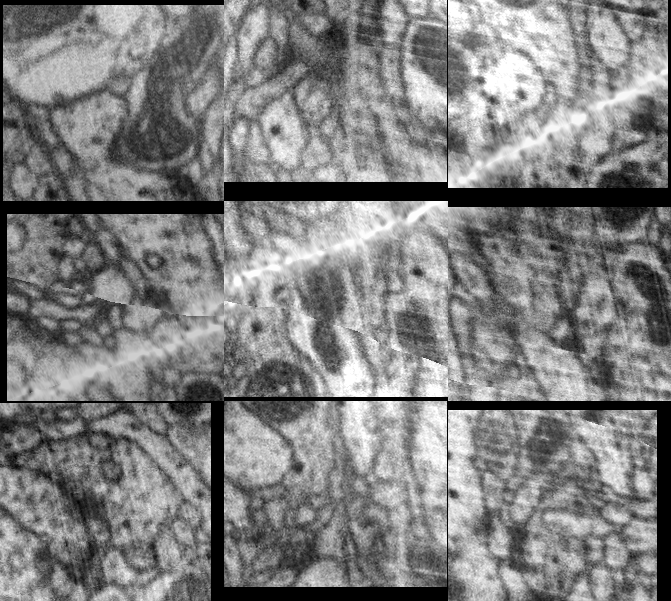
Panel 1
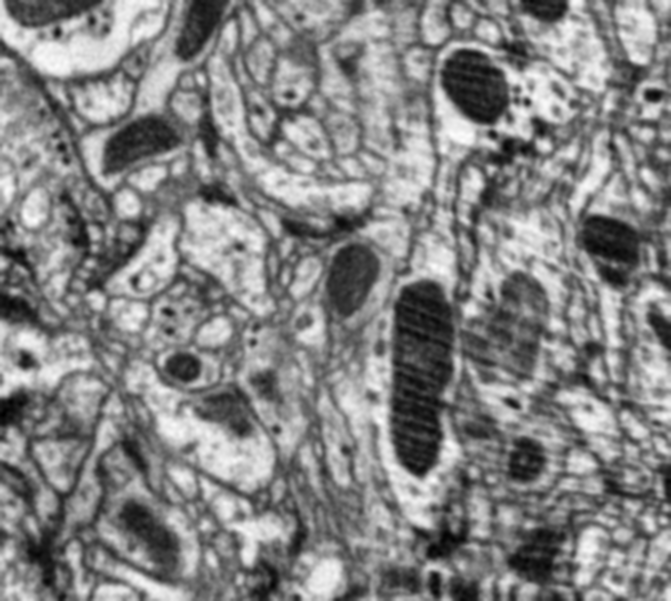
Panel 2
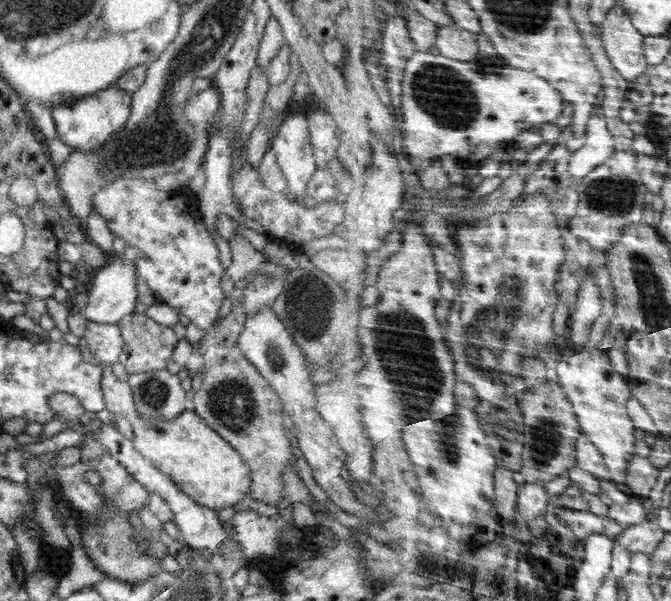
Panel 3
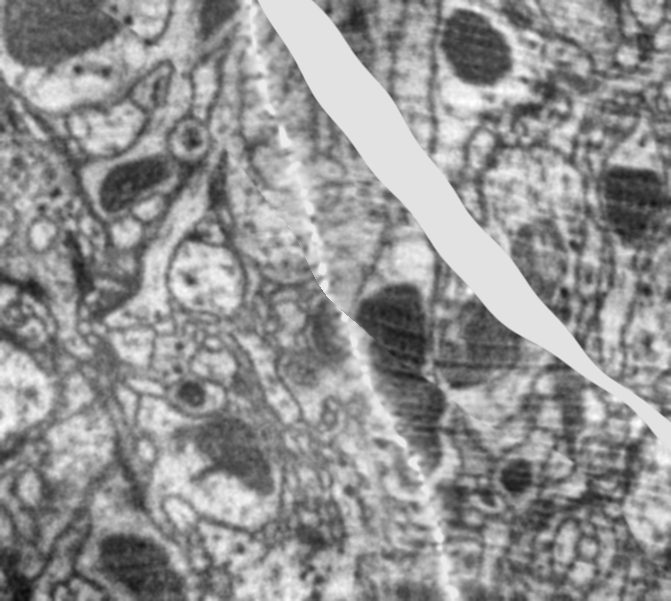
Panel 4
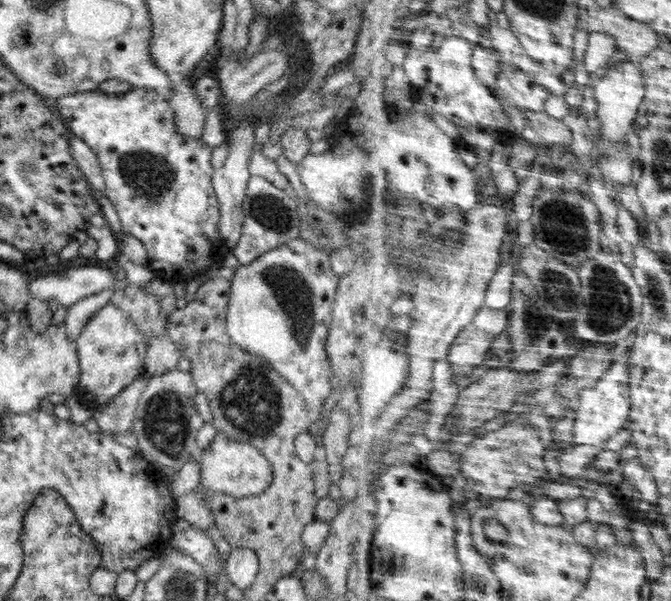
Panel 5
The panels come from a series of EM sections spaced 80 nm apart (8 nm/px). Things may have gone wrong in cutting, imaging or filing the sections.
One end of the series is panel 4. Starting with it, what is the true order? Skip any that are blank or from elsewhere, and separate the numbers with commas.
4, 2, 3, 1, 5

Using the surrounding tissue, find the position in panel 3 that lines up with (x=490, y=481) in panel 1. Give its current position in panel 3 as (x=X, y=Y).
(x=499, y=469)

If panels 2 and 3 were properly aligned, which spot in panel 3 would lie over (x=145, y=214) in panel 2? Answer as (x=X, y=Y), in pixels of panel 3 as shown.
(x=116, y=234)

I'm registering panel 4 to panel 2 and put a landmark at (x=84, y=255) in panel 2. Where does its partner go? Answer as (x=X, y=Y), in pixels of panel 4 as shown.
(x=87, y=287)

